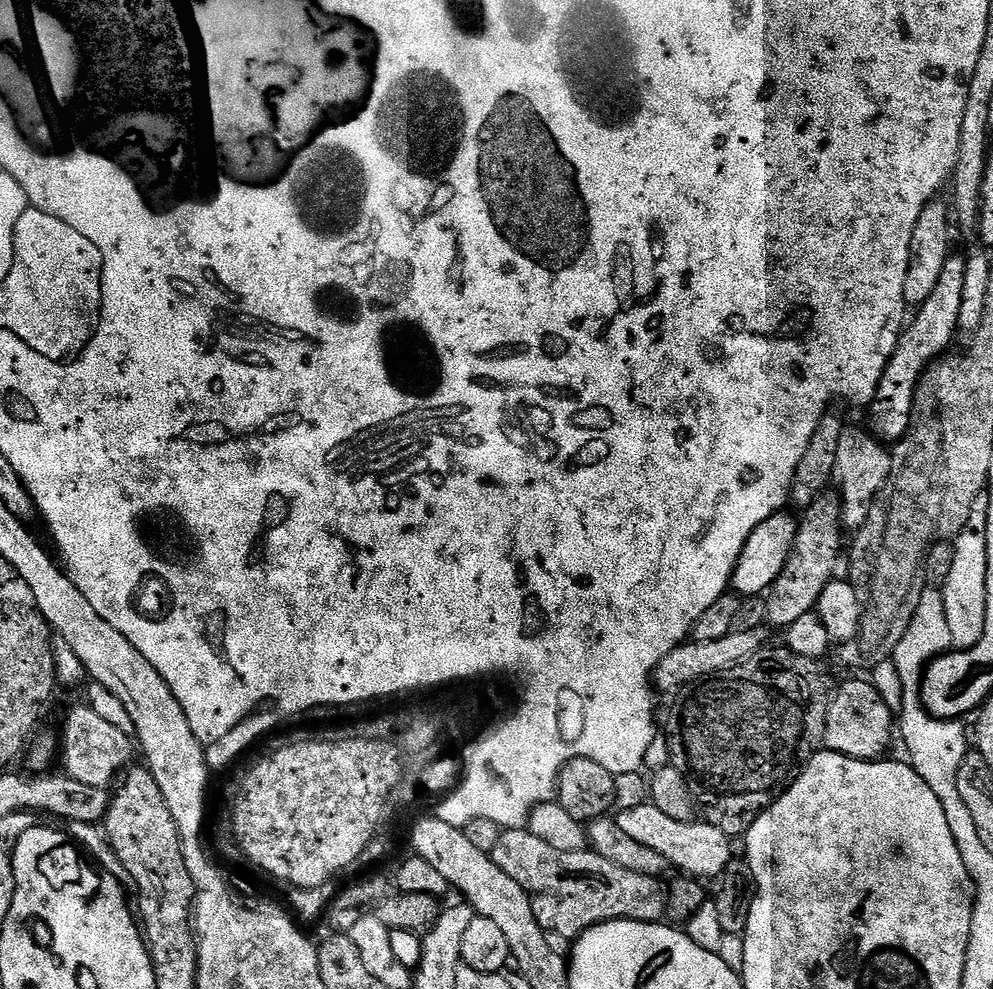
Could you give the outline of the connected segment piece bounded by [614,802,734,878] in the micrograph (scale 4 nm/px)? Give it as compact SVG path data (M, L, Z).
M647 802L634 809L619 809L614 816L618 825L629 838L642 842L642 846L650 846L657 854L662 854L673 869L679 870L683 875L693 878L713 876L719 878L724 875L726 866L734 859L732 852L733 841L718 826L707 822L678 822L678 818L669 818L662 814L655 806Z

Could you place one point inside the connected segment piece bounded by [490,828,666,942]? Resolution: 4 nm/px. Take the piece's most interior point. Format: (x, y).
(569, 892)

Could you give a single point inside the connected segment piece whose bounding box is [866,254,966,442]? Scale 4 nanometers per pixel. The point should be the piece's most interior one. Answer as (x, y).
(926, 338)

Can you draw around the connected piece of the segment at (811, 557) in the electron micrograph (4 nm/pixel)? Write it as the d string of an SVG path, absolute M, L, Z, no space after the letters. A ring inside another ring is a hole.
M828 495L817 496L811 506L803 509L796 525L794 546L786 558L786 566L763 597L766 621L773 629L787 630L791 624L798 622L798 618L802 618L802 614L813 611L822 596L822 590L826 590L828 583L837 575L837 565L842 560L840 501L835 495Z

